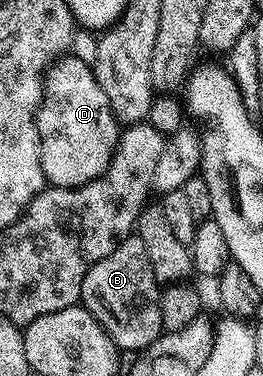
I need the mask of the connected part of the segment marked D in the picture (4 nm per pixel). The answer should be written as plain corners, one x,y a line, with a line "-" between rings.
68,53
51,64
43,80
43,102
39,104
39,112
35,115
35,124
39,134
43,178
50,186
83,186
105,175
119,143
121,124
109,105
109,97
105,97
101,85
97,85
97,77
88,60
86,63
78,59
75,53

